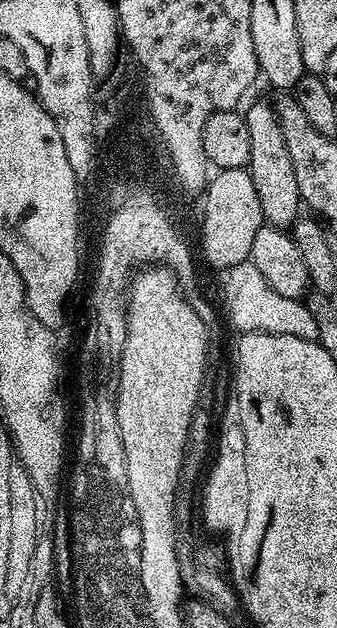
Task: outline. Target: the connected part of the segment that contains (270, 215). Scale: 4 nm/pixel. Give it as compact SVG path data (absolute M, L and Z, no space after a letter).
M257 101L249 110L244 110L243 116L247 123L247 135L251 135L251 155L247 172L251 175L251 183L255 183L255 195L259 199L264 224L288 230L302 212L303 202L299 195L299 183L295 179L295 167L291 167L291 155L287 152L287 139L283 137L283 131L277 122L276 108L265 101Z

